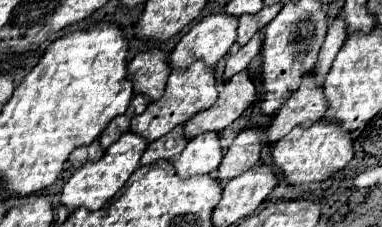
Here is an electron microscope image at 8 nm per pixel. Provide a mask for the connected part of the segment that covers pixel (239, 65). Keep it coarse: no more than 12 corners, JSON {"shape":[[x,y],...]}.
{"shape":[[256,32],[248,44],[228,58],[224,78],[246,70],[260,54],[264,32]]}

